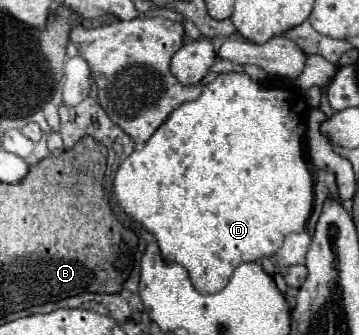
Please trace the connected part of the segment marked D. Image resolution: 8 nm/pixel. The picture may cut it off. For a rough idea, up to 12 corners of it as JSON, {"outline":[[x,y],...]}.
{"outline":[[221,72],[113,178],[201,294],[313,208],[307,104]]}

